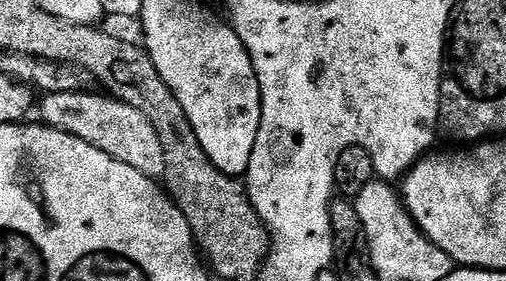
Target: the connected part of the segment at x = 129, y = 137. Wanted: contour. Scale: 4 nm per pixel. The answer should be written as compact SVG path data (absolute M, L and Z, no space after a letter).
M86 90L83 92L50 92L48 94L42 95L39 100L39 108L41 104L41 116L40 119L44 123L48 124L50 128L58 128L64 132L69 132L75 138L79 138L83 142L87 142L91 146L95 146L95 150L103 150L103 154L111 154L111 158L115 158L119 162L127 162L127 166L132 166L134 170L139 170L139 174L147 174L148 176L154 178L161 178L164 174L163 170L163 153L162 147L159 146L159 137L155 132L155 127L151 126L147 118L143 116L138 110L132 109L131 106L125 105L123 101L114 99L113 96L109 94L102 94L103 96L92 96L92 91Z

